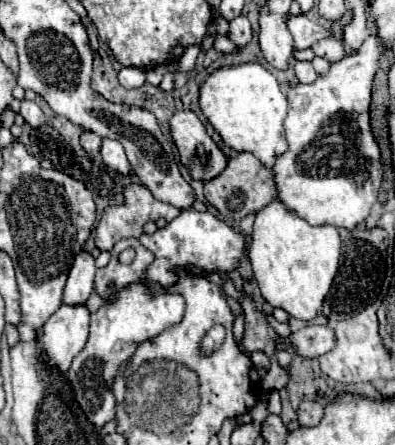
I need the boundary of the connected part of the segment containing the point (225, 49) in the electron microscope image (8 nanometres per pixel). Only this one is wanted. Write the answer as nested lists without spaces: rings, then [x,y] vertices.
[[[217,35],[215,43],[213,43],[213,49],[219,51],[219,53],[233,53],[235,51],[235,43],[225,35]]]

